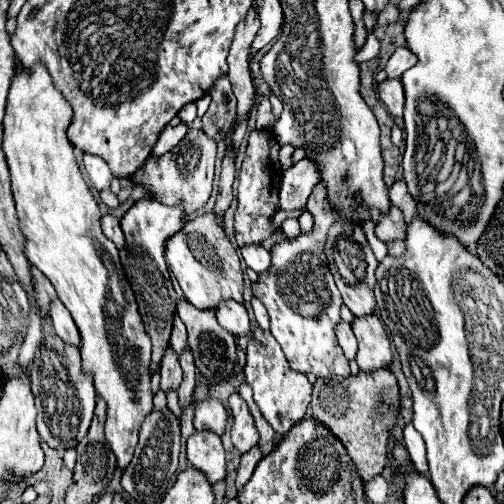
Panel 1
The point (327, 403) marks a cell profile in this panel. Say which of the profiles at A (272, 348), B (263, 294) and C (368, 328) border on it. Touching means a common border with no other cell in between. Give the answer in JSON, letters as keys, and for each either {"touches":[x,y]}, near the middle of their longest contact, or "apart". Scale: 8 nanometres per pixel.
{"A":{"touches":[310,399]},"B":{"touches":[334,378]},"C":{"touches":[373,371]}}

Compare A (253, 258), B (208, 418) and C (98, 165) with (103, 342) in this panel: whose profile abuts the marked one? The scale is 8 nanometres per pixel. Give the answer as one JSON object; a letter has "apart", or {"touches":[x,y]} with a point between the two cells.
{"A":"apart","B":"apart","C":{"touches":[85,175]}}

